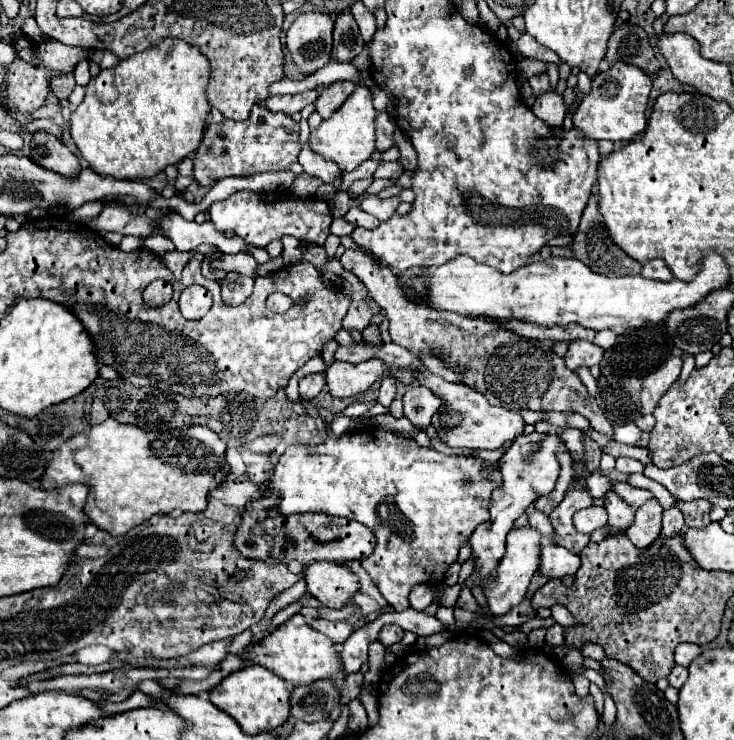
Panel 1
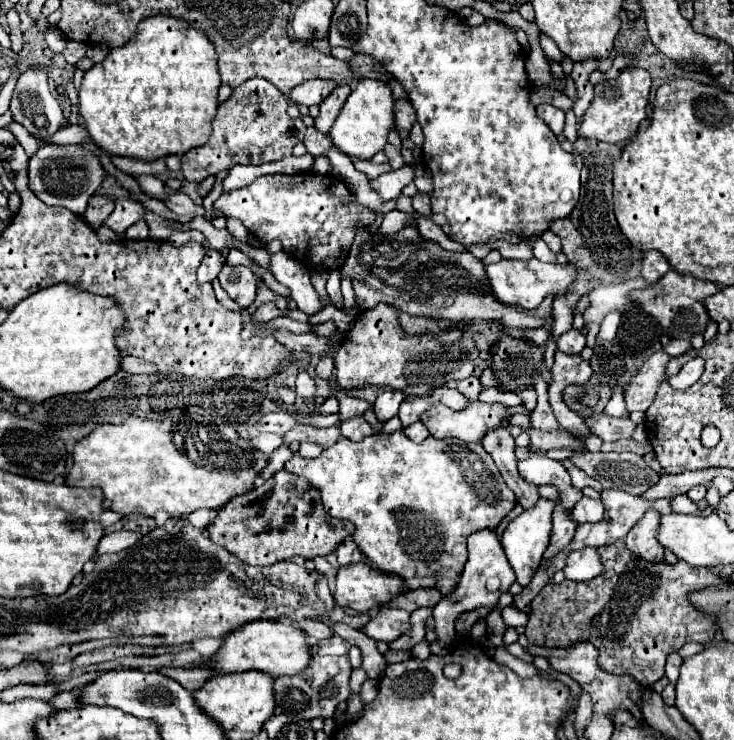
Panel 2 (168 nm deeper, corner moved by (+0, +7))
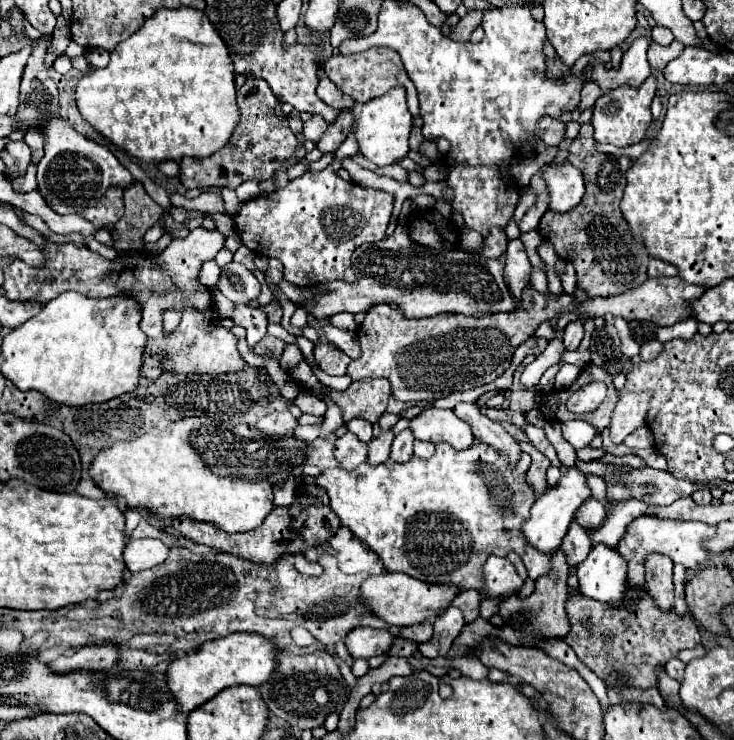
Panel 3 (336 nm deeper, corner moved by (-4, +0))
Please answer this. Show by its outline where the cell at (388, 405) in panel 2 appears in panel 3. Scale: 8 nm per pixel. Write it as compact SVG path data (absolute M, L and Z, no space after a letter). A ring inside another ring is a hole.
M379 429L377 435L369 441L369 457L367 457L367 461L369 463L383 463L383 461L387 461L393 437L395 437L393 429L387 429L387 431Z

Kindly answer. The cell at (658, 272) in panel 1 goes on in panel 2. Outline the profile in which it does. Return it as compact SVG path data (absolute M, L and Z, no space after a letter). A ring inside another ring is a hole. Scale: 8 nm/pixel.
M649 250L649 252L645 252L641 276L643 276L649 284L657 282L657 280L659 280L663 274L667 274L669 270L671 270L671 266L669 266L667 258L665 258L661 252L657 252L657 250Z

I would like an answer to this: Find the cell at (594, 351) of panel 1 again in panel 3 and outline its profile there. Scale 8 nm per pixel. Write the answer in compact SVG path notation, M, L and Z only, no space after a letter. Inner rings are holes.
M573 321L563 331L563 343L567 351L575 351L583 339L583 321Z

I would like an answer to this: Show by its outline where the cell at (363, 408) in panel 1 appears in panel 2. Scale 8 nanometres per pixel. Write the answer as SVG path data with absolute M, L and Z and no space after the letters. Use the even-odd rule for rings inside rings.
M334 396L329 397L327 398L327 400L325 400L325 402L323 402L323 404L316 405L315 408L311 408L311 412L313 412L313 414L322 414L322 415L338 413L339 402Z

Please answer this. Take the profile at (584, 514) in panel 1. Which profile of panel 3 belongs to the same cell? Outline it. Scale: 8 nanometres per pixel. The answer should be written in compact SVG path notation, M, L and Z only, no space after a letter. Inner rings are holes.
M591 497L577 509L575 521L581 527L599 527L599 523L603 523L603 515L605 515L605 505Z

